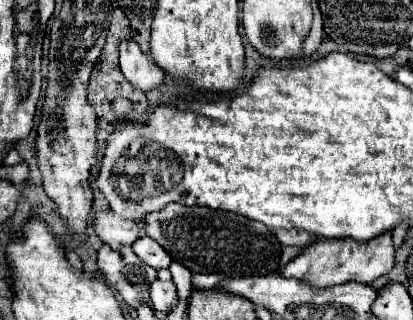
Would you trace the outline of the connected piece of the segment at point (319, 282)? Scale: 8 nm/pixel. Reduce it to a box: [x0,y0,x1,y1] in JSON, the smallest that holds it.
[277,232,395,288]

